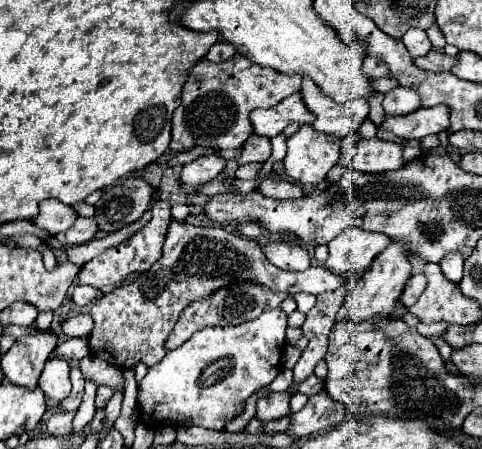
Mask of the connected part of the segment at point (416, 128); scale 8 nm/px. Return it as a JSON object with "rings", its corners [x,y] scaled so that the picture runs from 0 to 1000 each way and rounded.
{"rings":[[[905,234],[851,252],[851,261],[801,261],[793,274],[797,287],[838,305],[838,310],[876,310],[884,301],[909,301],[934,283],[934,238]]]}

